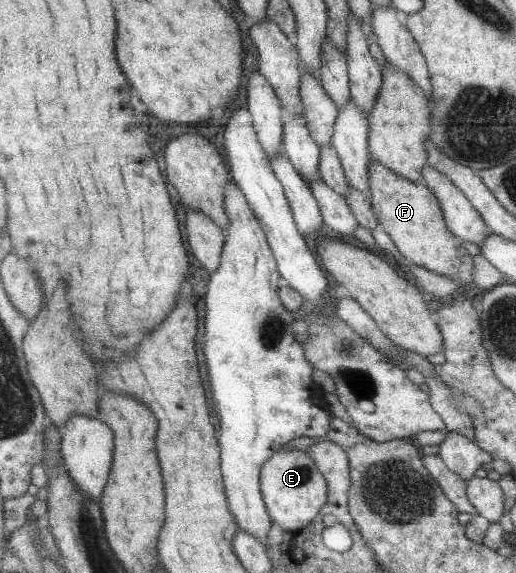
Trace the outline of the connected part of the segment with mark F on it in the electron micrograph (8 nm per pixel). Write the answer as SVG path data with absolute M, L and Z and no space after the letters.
M372 159L367 165L366 173L369 189L366 200L371 205L380 227L388 234L405 262L422 266L424 269L439 273L438 275L450 277L459 286L472 283L472 257L460 246L461 242L457 237L452 236L452 233L446 228L441 207L435 195L422 183L410 181Z

